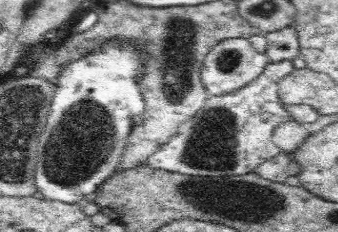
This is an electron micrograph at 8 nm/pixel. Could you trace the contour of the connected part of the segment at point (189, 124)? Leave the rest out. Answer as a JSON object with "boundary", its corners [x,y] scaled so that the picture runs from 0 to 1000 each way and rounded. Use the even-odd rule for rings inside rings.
{"boundary":[[[861,263],[796,272],[772,323],[731,371],[660,414],[615,414],[604,461],[556,522],[533,539],[527,573],[479,621],[459,664],[438,681],[444,720],[500,741],[592,763],[680,763],[737,750],[763,707],[831,664],[831,642],[805,608],[808,556],[831,530],[861,522],[864,500],[834,461],[822,353],[870,302]]]}

